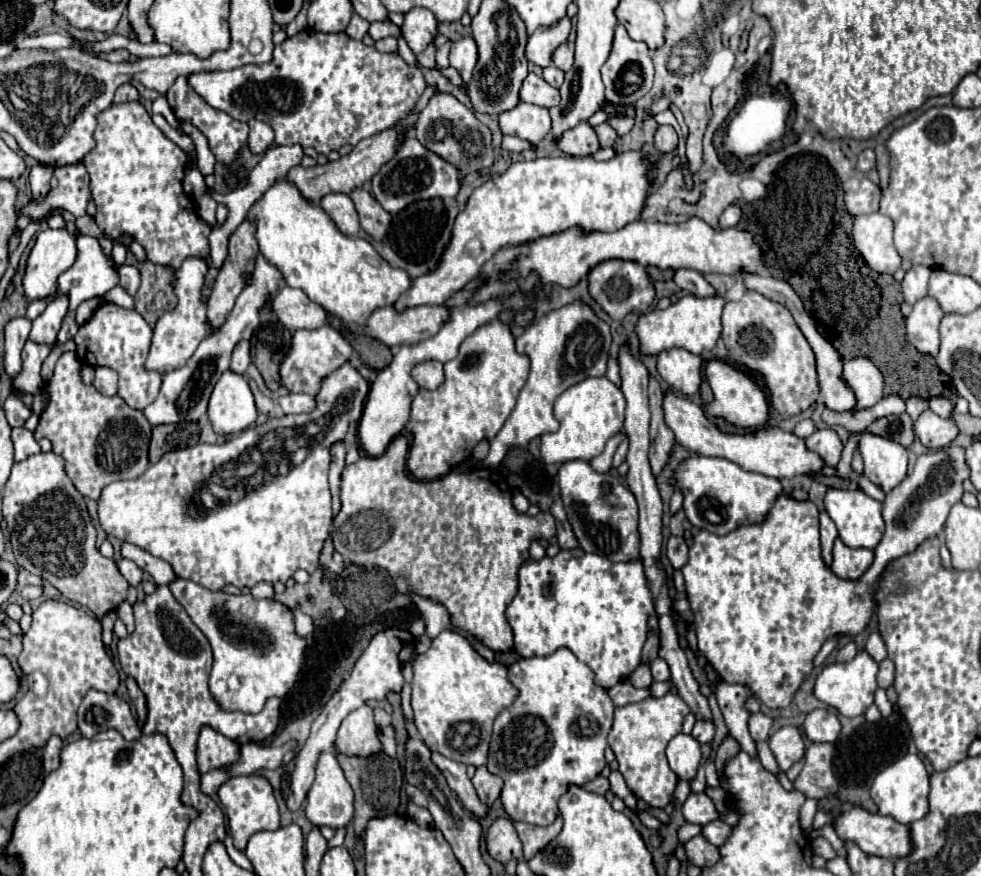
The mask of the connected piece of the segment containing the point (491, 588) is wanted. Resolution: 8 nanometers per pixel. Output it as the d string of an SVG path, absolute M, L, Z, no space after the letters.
M397 436L377 458L361 456L341 474L341 510L333 520L331 540L335 550L355 564L379 566L391 572L399 592L417 592L443 602L451 614L453 626L477 636L495 652L513 648L513 630L507 622L507 606L519 590L519 568L529 560L533 540L551 540L557 534L551 512L537 516L519 514L511 502L511 488L497 470L479 468L475 472L449 472L433 482L417 482L407 476L407 438Z

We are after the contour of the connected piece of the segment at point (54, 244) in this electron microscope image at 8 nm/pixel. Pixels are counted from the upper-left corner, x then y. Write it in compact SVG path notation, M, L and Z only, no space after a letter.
M45 228L37 234L37 242L29 254L23 276L25 296L29 300L43 298L57 290L57 276L77 260L75 236L67 228Z

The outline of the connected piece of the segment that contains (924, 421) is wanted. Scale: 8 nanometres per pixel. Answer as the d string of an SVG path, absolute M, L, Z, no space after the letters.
M925 410L915 422L913 422L917 438L923 442L923 446L939 450L949 446L955 436L959 434L959 428L953 418L941 418L931 410Z

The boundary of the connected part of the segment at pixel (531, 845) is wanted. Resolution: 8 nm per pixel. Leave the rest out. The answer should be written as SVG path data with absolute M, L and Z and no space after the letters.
M559 818L541 828L541 826L531 826L527 822L515 822L515 828L517 828L517 834L523 842L523 854L525 854L525 860L529 860L533 854L537 854L539 850L543 850L559 832L561 832L561 824L559 824Z

